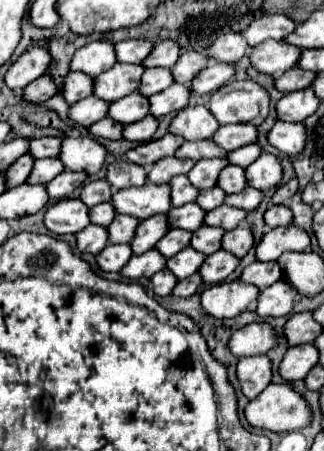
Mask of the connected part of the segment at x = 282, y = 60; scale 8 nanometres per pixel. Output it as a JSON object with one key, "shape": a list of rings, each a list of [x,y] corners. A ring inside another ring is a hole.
{"shape":[[[266,40],[252,48],[250,60],[256,70],[278,76],[300,62],[300,52],[302,48],[296,48],[294,44],[284,44],[284,40]]]}

